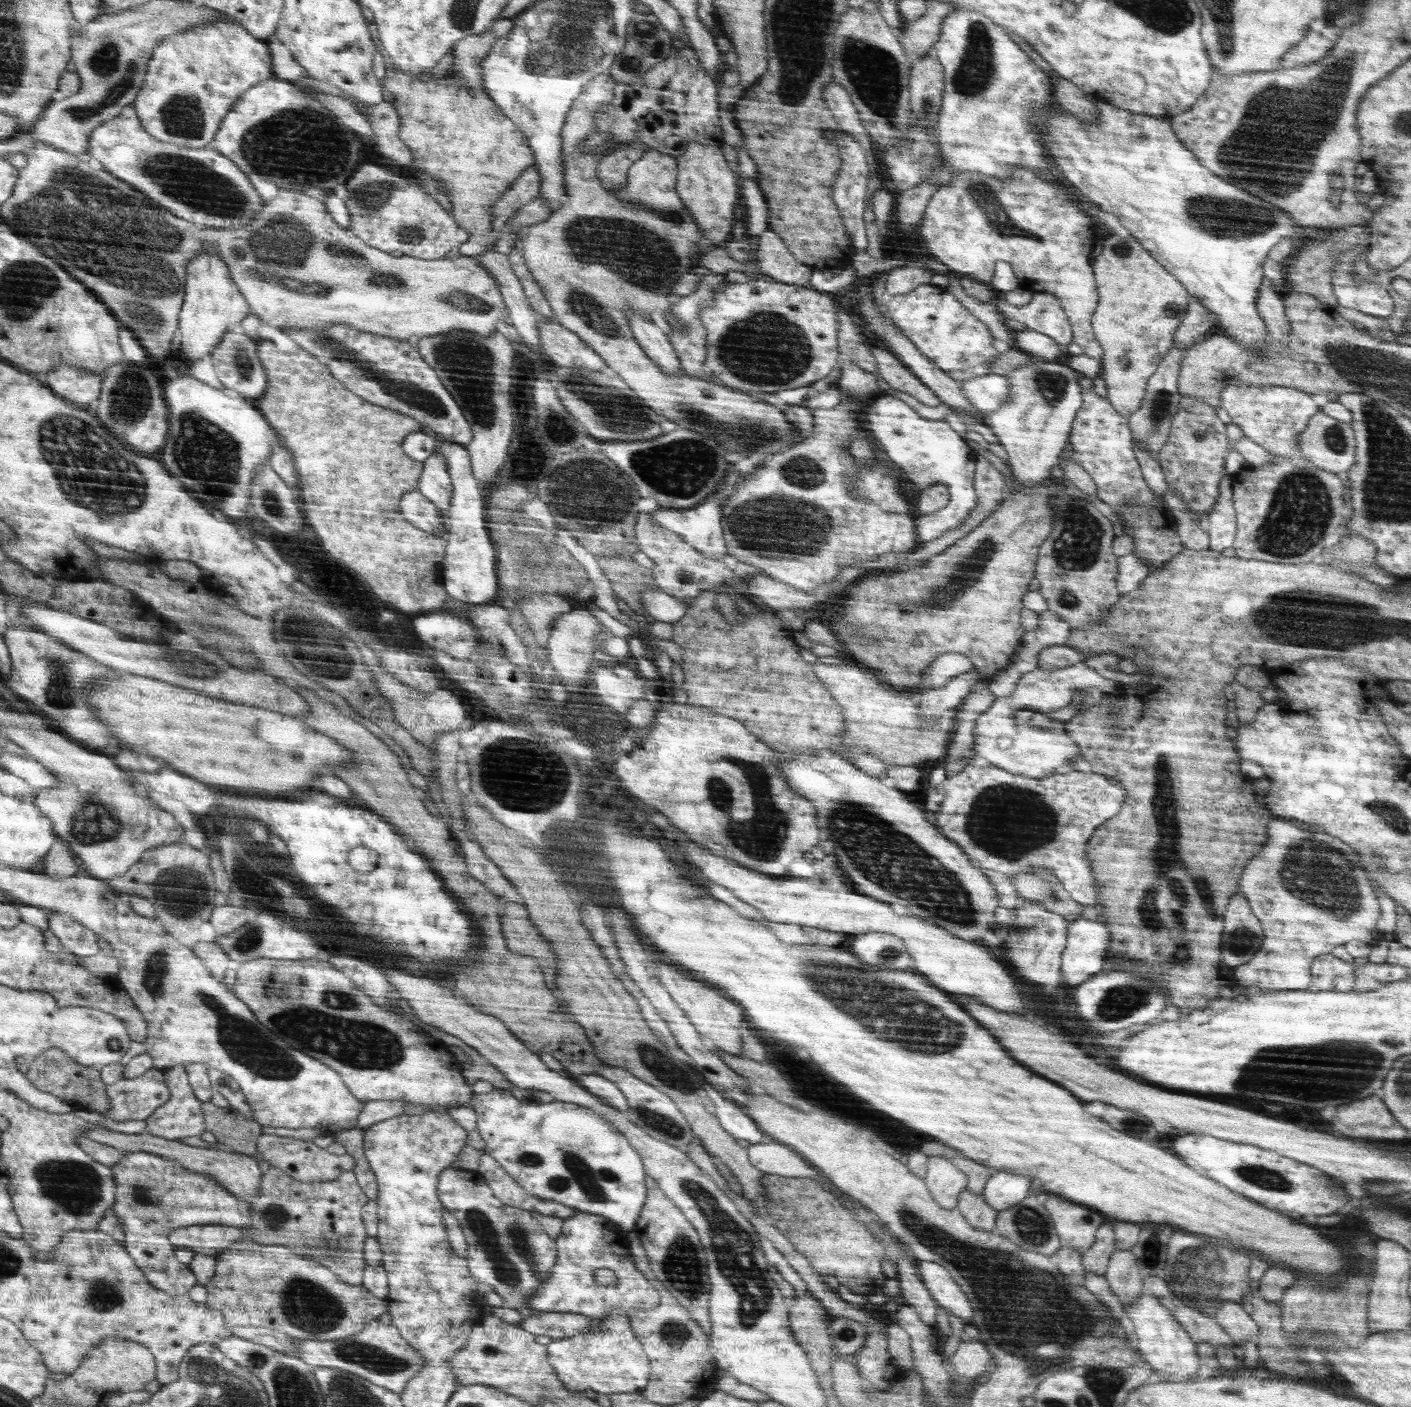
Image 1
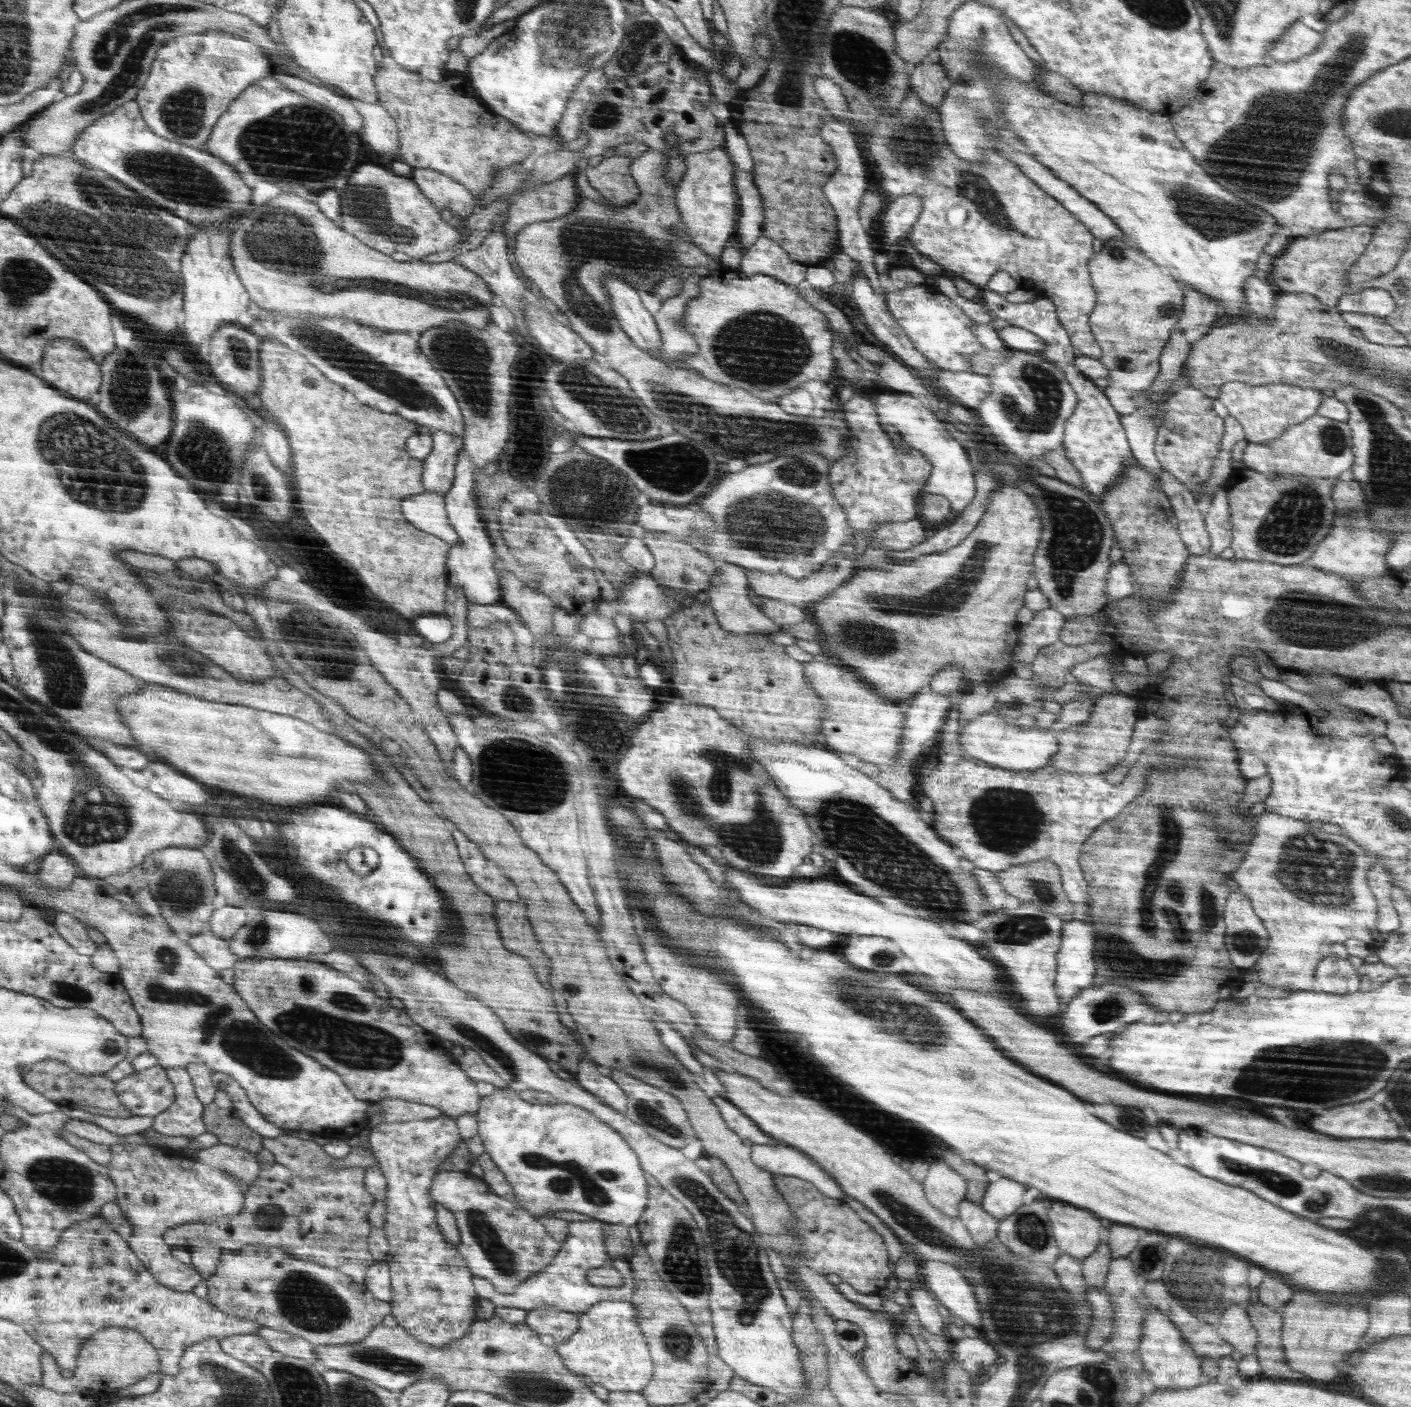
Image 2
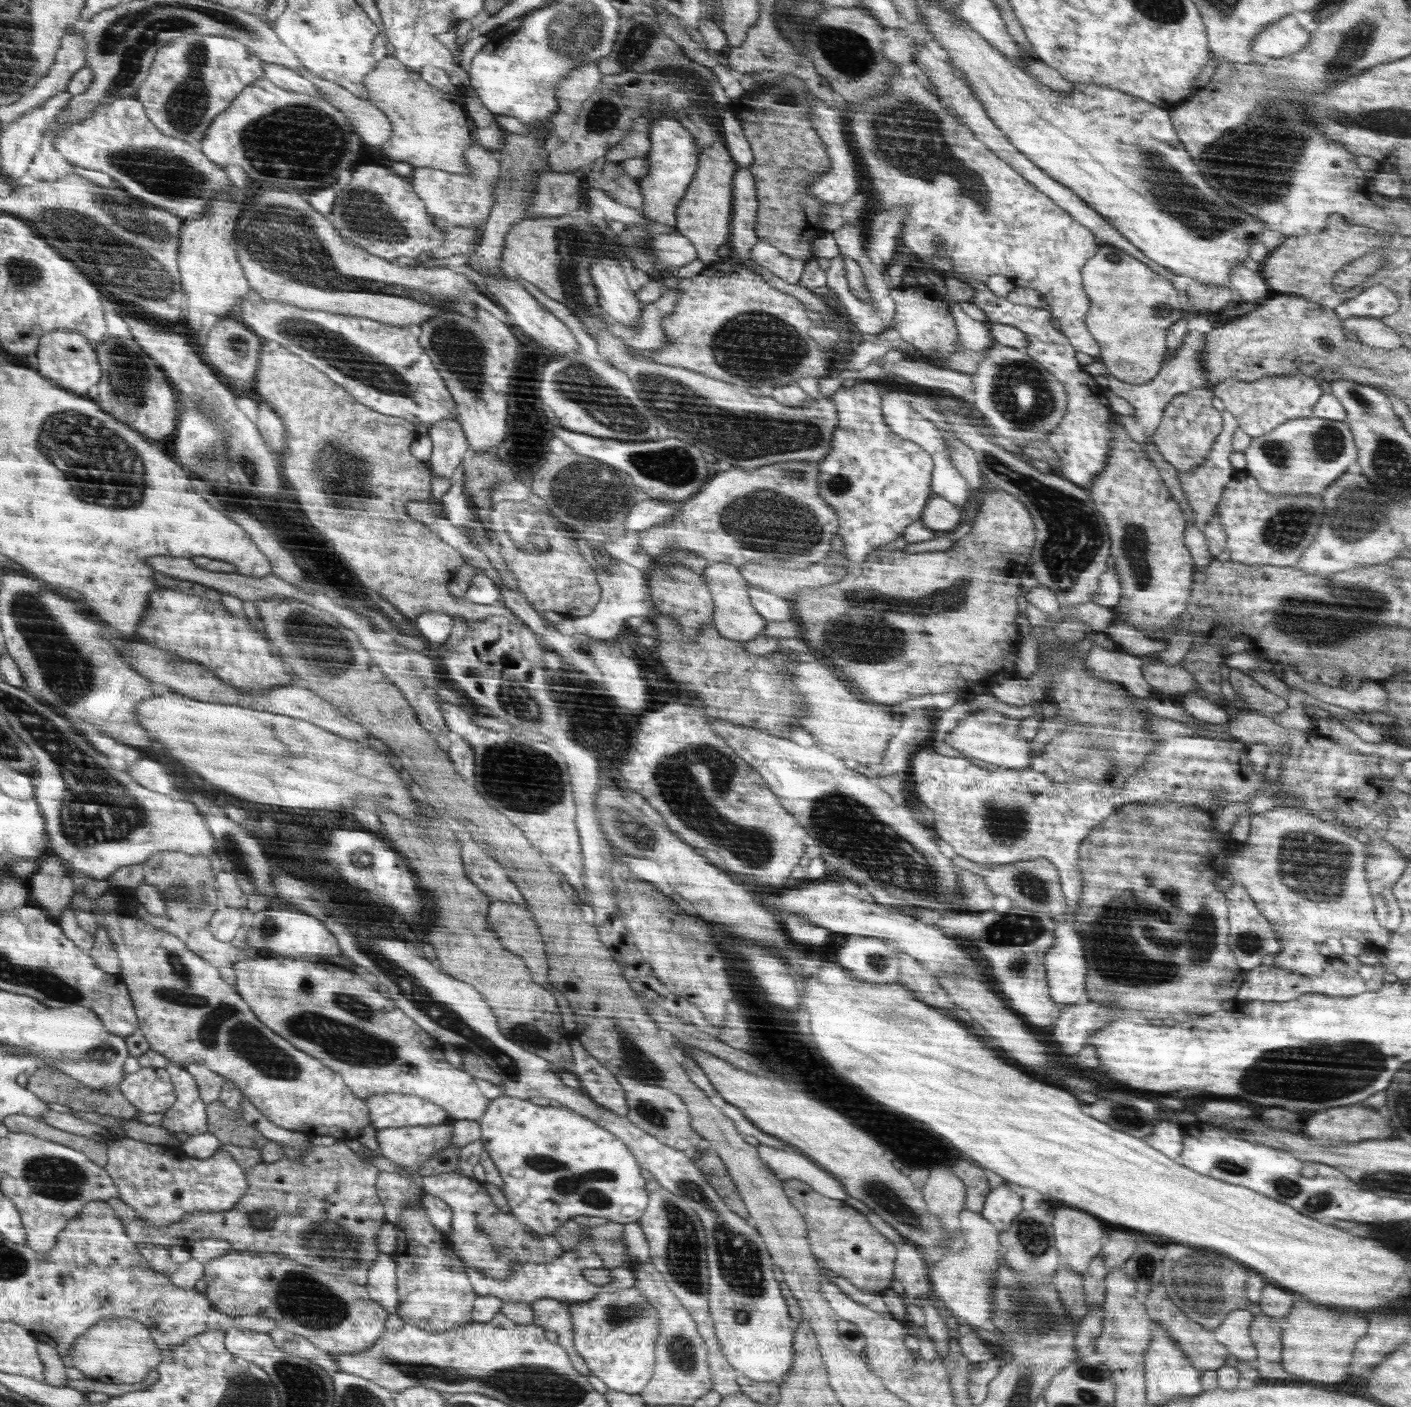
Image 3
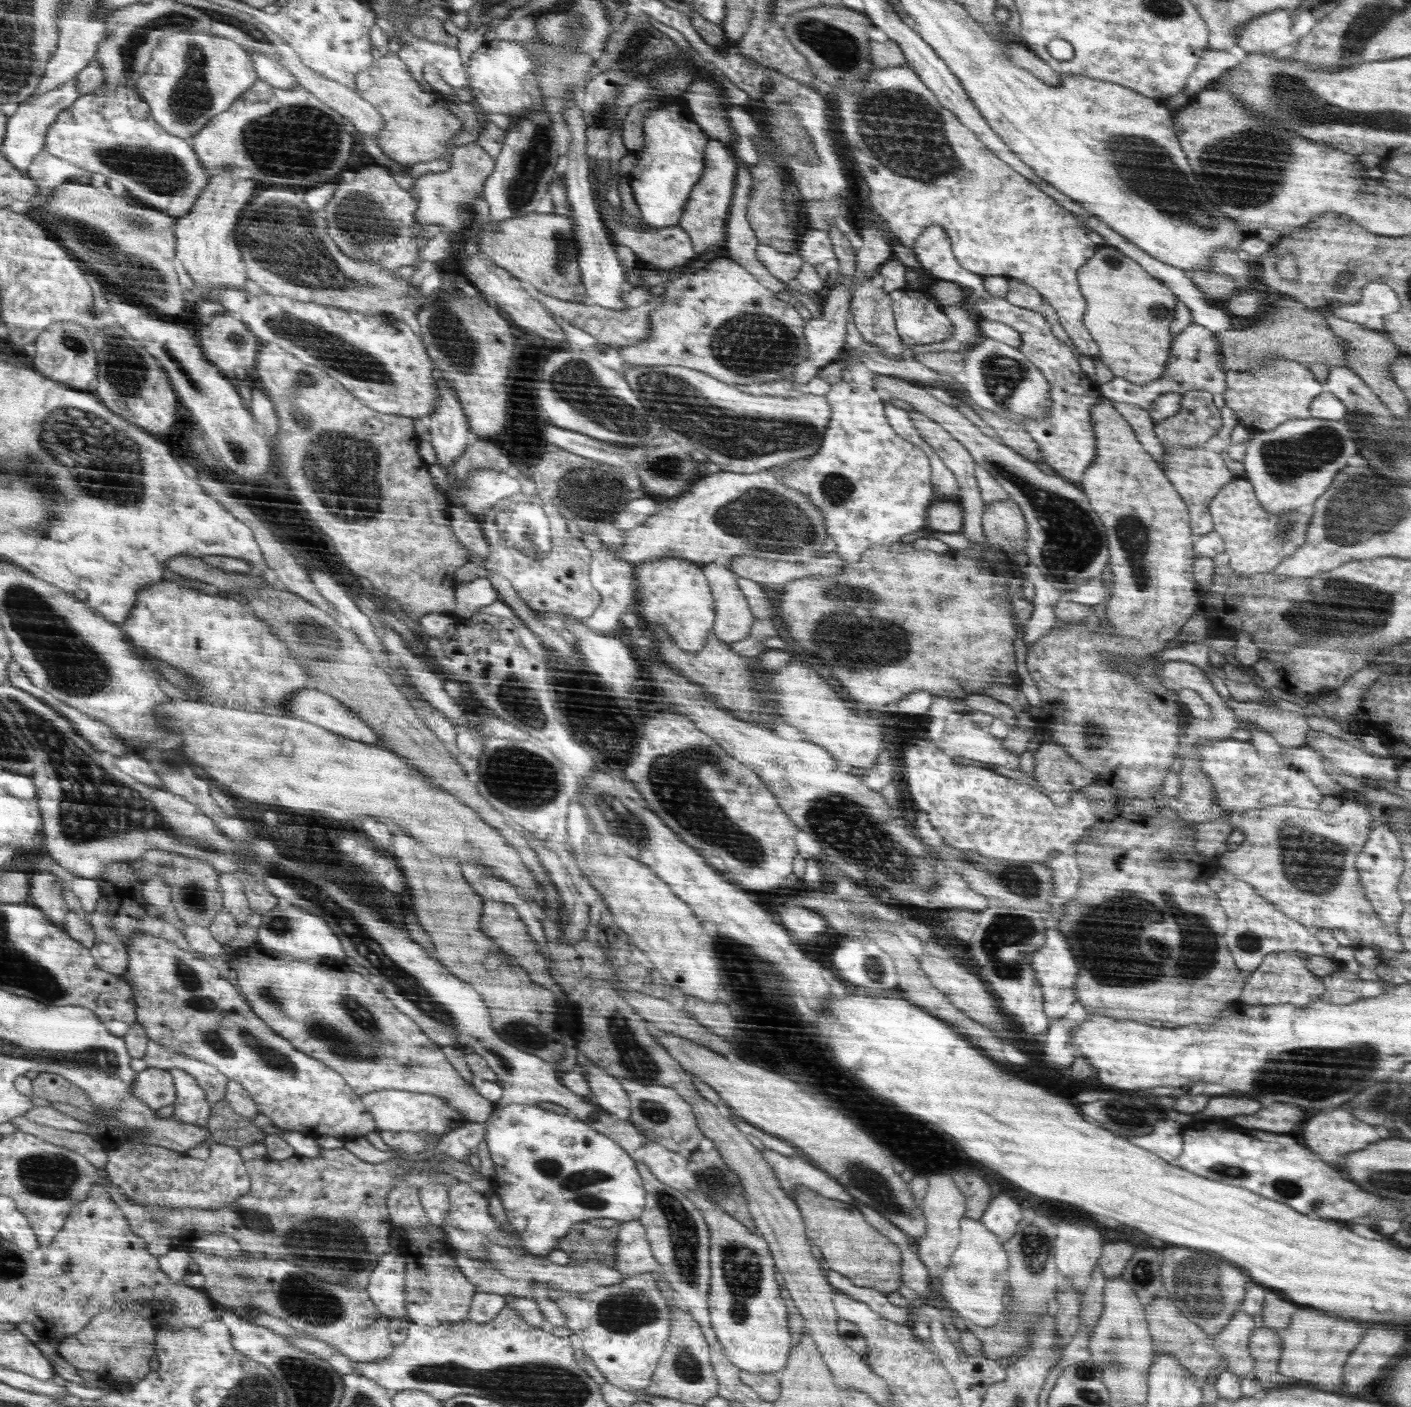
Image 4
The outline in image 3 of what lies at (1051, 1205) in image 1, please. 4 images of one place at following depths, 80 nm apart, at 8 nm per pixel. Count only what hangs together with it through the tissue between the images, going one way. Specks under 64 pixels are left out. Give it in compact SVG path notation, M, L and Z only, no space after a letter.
M1056 1208L1054 1228L1057 1235L1059 1261L1080 1276L1086 1272L1090 1260L1103 1249L1103 1233L1100 1222L1080 1210Z

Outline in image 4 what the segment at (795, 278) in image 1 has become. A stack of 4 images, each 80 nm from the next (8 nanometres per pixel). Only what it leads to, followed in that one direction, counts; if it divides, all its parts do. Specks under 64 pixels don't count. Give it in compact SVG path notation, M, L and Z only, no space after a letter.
M759 244L755 248L757 259L784 283L797 277L803 265L798 252L780 252L771 246Z

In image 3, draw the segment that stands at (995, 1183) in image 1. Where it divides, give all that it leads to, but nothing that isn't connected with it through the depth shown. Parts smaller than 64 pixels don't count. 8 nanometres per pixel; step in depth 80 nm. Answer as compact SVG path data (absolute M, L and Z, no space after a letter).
M1008 1184L993 1188L986 1197L981 1215L992 1221L999 1232L1007 1231L1010 1223L1022 1212L1022 1198Z

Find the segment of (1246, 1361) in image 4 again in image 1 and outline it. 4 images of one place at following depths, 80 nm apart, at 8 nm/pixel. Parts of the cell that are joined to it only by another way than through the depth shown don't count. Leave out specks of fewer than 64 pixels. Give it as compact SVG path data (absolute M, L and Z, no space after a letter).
M1224 1301L1216 1311L1215 1319L1236 1343L1256 1341L1259 1326L1241 1303Z

